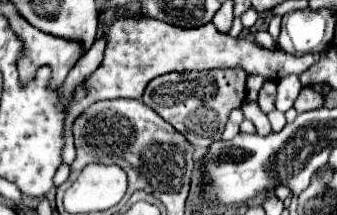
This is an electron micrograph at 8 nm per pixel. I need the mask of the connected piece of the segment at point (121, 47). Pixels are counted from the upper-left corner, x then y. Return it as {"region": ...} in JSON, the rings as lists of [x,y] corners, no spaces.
{"region":[[[125,17],[125,19],[117,19],[115,23],[107,25],[103,35],[107,37],[107,49],[103,51],[103,61],[99,69],[83,83],[83,87],[87,89],[87,95],[81,101],[73,101],[69,107],[67,125],[63,129],[65,147],[61,153],[61,159],[67,165],[73,163],[75,159],[71,125],[79,117],[79,113],[83,113],[89,105],[103,101],[103,99],[121,99],[121,97],[141,99],[147,83],[159,75],[165,75],[171,71],[185,73],[185,71],[203,71],[203,69],[217,69],[217,67],[225,69],[231,65],[239,65],[247,73],[257,73],[257,75],[263,75],[265,79],[275,79],[279,75],[277,79],[281,79],[291,73],[299,75],[319,61],[319,53],[309,53],[301,57],[287,55],[283,51],[271,53],[249,39],[243,39],[243,37],[233,39],[231,35],[219,33],[213,23],[207,23],[195,29],[183,29],[183,27],[175,27],[159,19]]]}

